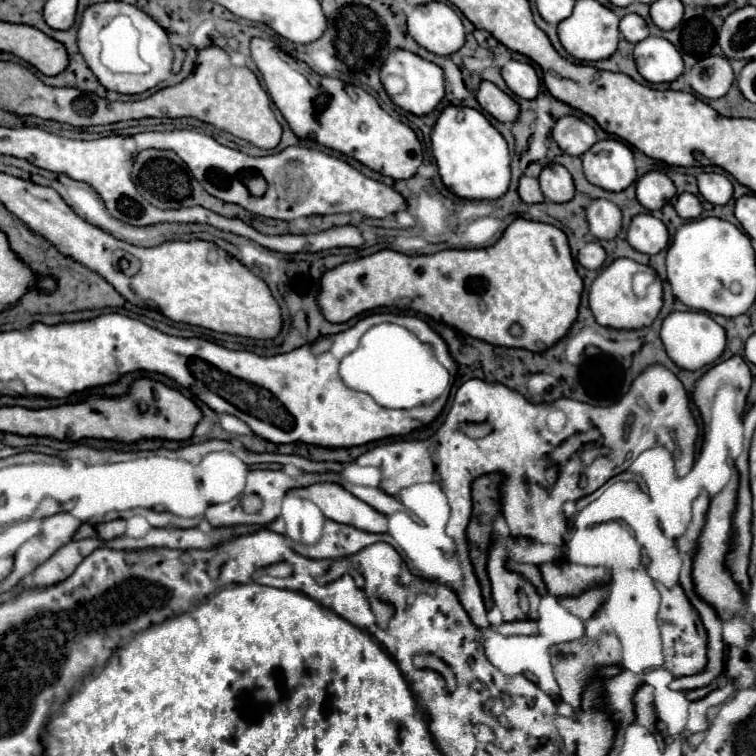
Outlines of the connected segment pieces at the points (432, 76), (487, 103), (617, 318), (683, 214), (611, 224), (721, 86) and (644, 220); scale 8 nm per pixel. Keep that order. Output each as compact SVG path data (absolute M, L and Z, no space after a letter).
M408 50L390 52L386 62L382 64L380 80L382 80L382 86L388 92L390 100L394 104L398 104L402 110L412 112L416 116L430 114L440 104L440 100L444 98L444 74L442 74L442 68L438 68L436 64L432 64L432 62L412 54Z
M488 80L480 82L476 100L482 106L482 110L492 114L500 122L514 122L518 116L518 104L508 94L504 94L496 84Z
M618 258L600 272L600 276L592 282L590 296L588 296L590 310L592 310L598 324L608 326L608 328L616 328L616 330L632 330L632 328L650 326L654 322L654 318L658 316L658 312L662 308L662 284L660 284L660 280L656 278L648 286L648 292L644 298L638 298L632 292L632 276L636 272L644 272L644 270L650 270L650 268L638 264L630 258Z
M684 192L684 194L678 196L674 208L676 208L678 216L680 218L686 218L686 220L694 220L694 218L698 218L702 214L700 200L694 194L688 194L688 192Z
M592 200L586 208L586 220L590 232L600 240L612 240L622 228L620 208L610 200Z
M708 56L690 72L690 86L704 98L722 98L734 82L734 72L724 56Z
M638 214L628 228L628 244L644 254L658 254L668 246L666 224L652 214Z

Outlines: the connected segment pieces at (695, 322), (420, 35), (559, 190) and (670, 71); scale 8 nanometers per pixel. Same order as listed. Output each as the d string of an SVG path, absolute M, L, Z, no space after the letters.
M694 310L668 314L662 322L660 338L664 342L664 348L666 348L668 356L684 370L698 370L706 364L716 362L720 358L720 354L724 352L724 346L726 346L724 328L718 326L708 314L694 312Z
M444 2L416 6L408 14L408 34L428 52L450 56L466 42L466 30L460 16Z
M548 164L540 172L542 194L552 202L568 202L574 198L574 182L570 172L560 164Z
M646 38L638 42L634 60L642 78L652 84L674 82L684 70L680 52L664 38Z

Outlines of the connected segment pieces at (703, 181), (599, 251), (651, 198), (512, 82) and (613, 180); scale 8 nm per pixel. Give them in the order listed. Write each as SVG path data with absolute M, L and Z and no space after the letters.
M704 172L698 176L700 194L712 204L726 204L732 198L732 184L724 174Z
M588 242L580 252L578 252L578 262L588 268L588 270L596 270L604 264L606 260L606 252L598 242Z
M648 172L636 182L636 198L648 210L660 210L676 196L676 186L662 172Z
M510 60L504 68L502 68L502 78L506 80L508 88L526 100L536 98L536 94L540 92L541 80L536 74L536 70L526 64L526 62L518 62L518 60Z
M620 140L596 142L580 158L584 162L586 180L604 190L622 192L636 180L634 156Z

